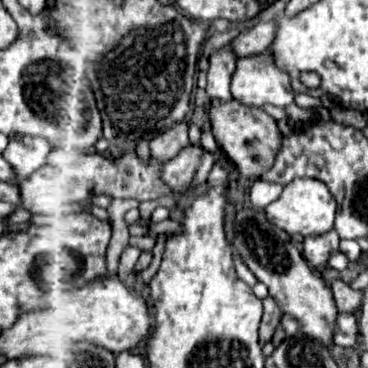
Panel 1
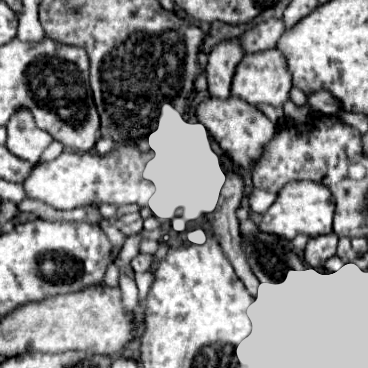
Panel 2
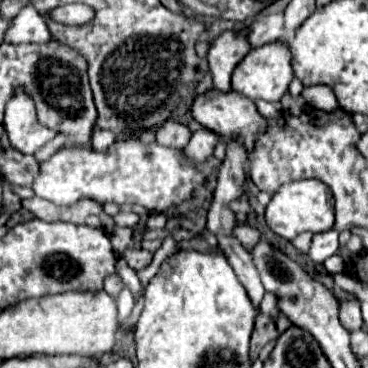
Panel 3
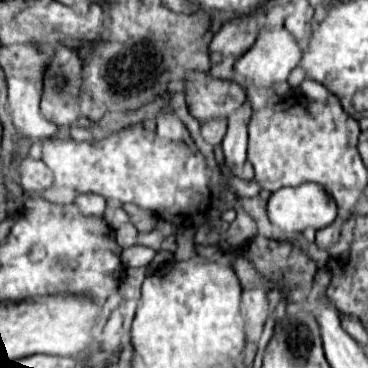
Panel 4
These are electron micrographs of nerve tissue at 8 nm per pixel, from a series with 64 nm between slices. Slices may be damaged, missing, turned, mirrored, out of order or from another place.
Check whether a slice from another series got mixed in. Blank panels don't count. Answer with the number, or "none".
none

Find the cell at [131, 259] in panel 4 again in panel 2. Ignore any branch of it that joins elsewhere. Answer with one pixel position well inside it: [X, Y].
[141, 264]

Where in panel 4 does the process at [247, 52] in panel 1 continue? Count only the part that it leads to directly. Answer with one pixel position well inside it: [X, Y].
[276, 17]

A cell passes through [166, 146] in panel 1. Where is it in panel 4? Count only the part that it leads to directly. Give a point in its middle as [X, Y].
[169, 126]

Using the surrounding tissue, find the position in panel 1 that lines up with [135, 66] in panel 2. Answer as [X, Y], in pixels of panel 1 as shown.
[136, 62]

